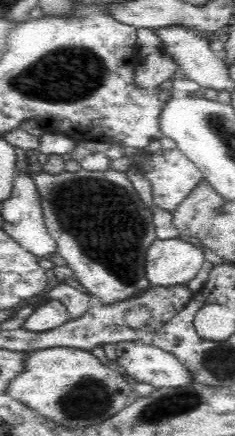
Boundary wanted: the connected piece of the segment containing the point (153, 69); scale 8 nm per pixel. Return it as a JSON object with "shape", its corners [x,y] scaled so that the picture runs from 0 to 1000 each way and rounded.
{"shape":[[[698,117],[638,122],[579,151],[566,190],[579,202],[655,202],[762,165],[762,154]]]}

